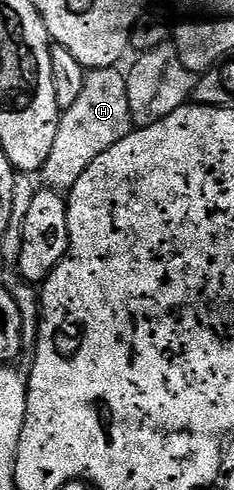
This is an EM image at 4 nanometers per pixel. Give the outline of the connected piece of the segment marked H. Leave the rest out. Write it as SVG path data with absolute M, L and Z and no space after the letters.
M118 68L89 71L80 97L72 103L72 108L61 111L52 156L48 156L40 178L46 181L43 183L51 190L69 192L76 180L88 172L88 164L92 164L96 156L108 152L112 144L124 140L131 129L126 74L118 71Z

